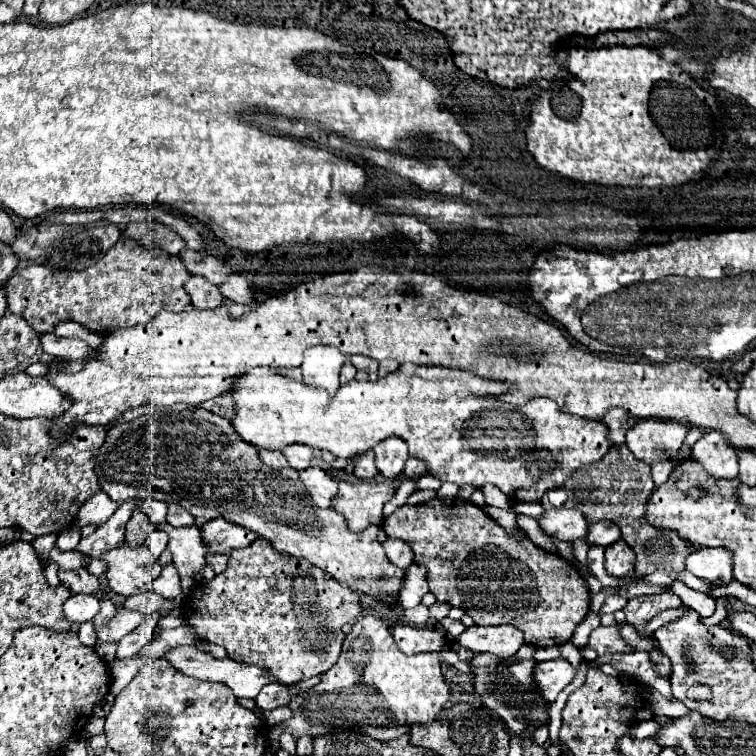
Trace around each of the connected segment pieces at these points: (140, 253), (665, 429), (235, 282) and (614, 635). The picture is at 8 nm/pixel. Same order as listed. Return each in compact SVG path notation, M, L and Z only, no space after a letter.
M120 239L110 253L106 253L96 265L84 269L84 271L52 271L44 265L32 265L26 269L20 269L8 279L4 285L6 297L8 297L8 311L14 315L22 315L28 325L32 325L38 333L50 333L52 327L62 321L70 319L84 327L88 327L92 333L106 335L112 329L120 327L136 327L138 323L150 321L158 311L166 309L172 313L180 313L188 307L188 293L184 293L184 281L190 277L184 263L178 255L168 255L162 249L140 249L136 241Z
M636 421L626 431L626 445L636 459L654 465L678 453L688 429L678 421Z
M232 275L222 287L220 291L234 303L240 303L240 305L248 305L252 303L256 297L254 297L254 289L250 285L250 281L244 277L244 275Z
M596 627L590 633L590 649L594 649L598 655L606 655L606 653L630 653L634 651L634 647L630 647L622 635L620 629L614 627Z

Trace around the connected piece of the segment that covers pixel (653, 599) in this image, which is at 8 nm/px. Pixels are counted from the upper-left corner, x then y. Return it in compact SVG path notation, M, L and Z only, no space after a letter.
M662 593L662 595L642 595L642 597L634 597L628 601L628 605L624 607L626 619L638 627L644 629L644 625L658 615L660 611L666 609L674 609L674 607L682 607L682 601L678 595L674 593Z

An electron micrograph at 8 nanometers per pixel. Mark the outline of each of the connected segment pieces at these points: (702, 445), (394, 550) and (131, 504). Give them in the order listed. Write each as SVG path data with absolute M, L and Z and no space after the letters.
M706 431L692 447L692 455L714 477L738 477L738 451L726 443L726 437L722 433Z
M386 539L386 541L382 543L382 547L384 547L384 551L386 551L386 557L388 557L396 567L406 569L406 567L410 567L410 565L414 563L414 553L412 553L412 549L410 549L408 543L404 543L404 541L400 541L400 539Z
M128 499L126 503L122 503L114 515L102 523L90 537L86 539L80 539L76 551L84 553L84 555L90 555L90 557L100 557L104 555L108 549L114 549L118 547L122 541L124 541L124 529L126 529L126 521L130 519L132 515L132 509L142 505L140 499Z

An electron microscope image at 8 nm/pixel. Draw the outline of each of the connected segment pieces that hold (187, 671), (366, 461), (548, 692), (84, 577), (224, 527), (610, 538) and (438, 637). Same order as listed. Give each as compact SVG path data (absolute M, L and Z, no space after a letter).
M188 645L188 647L176 647L172 649L170 653L166 653L166 659L176 665L176 669L180 669L184 675L190 675L190 677L196 677L196 679L208 679L208 681L218 681L218 683L224 683L228 685L236 697L248 697L248 699L254 699L260 689L268 683L274 683L276 679L270 677L266 673L266 669L260 669L256 665L248 665L248 663L236 663L232 661L230 657L224 657L224 659L216 659L212 657L210 653L194 647L194 645Z
M372 451L364 453L358 457L358 461L354 463L354 475L362 481L372 481L378 477L376 473L376 465L374 465L374 457L372 457Z
M558 657L552 661L536 663L532 679L536 683L536 689L544 697L546 705L552 705L558 693L574 679L574 675L576 675L574 667L564 657Z
M58 569L58 577L60 581L70 587L72 593L88 593L88 595L94 595L98 591L98 577L90 575L86 569Z
M224 519L208 521L202 527L202 533L204 533L204 541L206 541L208 549L212 549L216 553L228 553L232 549L248 547L258 539L256 533L252 533L240 525L228 523Z
M612 521L592 523L588 529L590 529L588 535L586 535L586 543L588 543L588 545L608 547L608 545L612 545L616 539L620 539L620 529L616 529L616 525L612 525Z
M408 621L396 623L392 635L396 639L398 649L406 655L416 655L416 653L426 653L426 651L442 651L446 645L444 635L438 629L428 629L426 625L418 627Z

